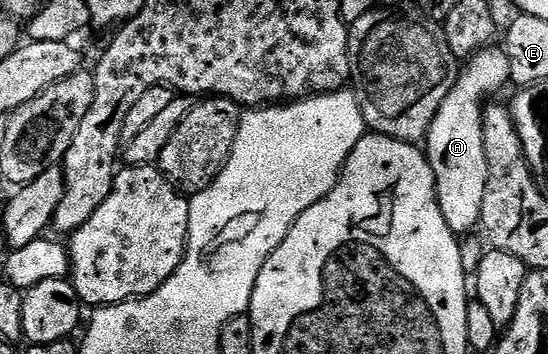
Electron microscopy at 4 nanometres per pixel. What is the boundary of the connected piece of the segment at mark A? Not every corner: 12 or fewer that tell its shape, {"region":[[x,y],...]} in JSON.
{"region":[[500,45],[474,54],[423,139],[443,220],[476,231],[489,179],[483,116],[510,85]]}

